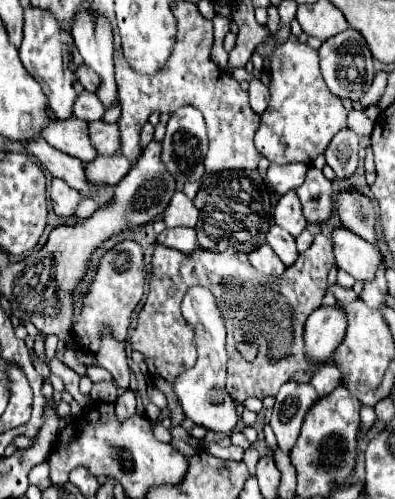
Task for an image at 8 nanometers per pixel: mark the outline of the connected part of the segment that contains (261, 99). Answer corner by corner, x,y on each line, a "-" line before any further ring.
252,79
248,93
250,93
250,107
252,107
258,115
262,115
264,109
266,109
266,105
268,105
268,99
270,99
268,87
262,85
262,81

